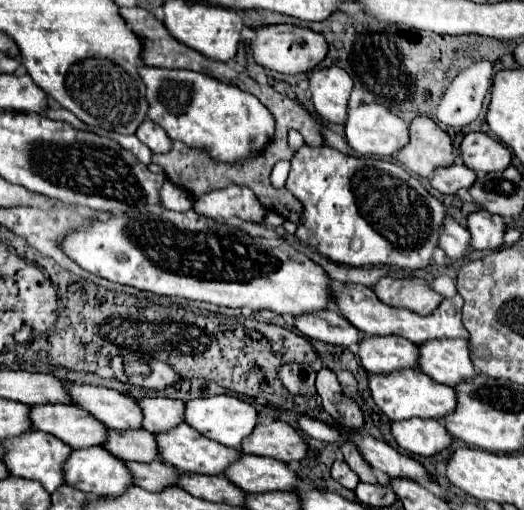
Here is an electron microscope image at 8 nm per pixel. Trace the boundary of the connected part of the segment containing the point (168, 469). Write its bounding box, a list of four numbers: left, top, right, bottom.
[128,460,180,492]

